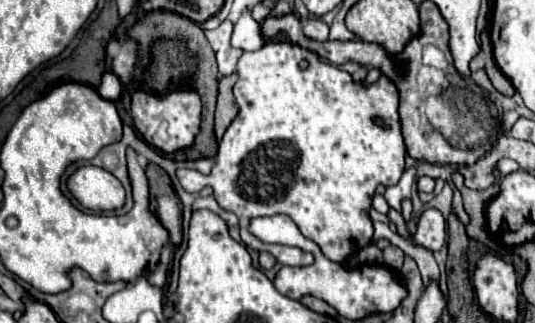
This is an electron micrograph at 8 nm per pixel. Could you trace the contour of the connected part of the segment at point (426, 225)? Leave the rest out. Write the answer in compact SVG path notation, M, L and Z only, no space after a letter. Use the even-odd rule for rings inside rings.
M424 209L418 219L416 231L414 233L400 231L400 237L428 251L440 251L444 247L444 231L446 231L446 221L440 215L440 211Z

